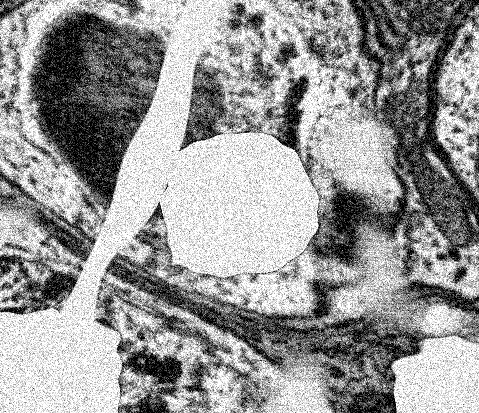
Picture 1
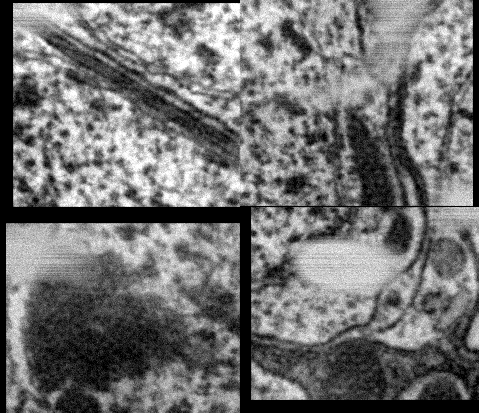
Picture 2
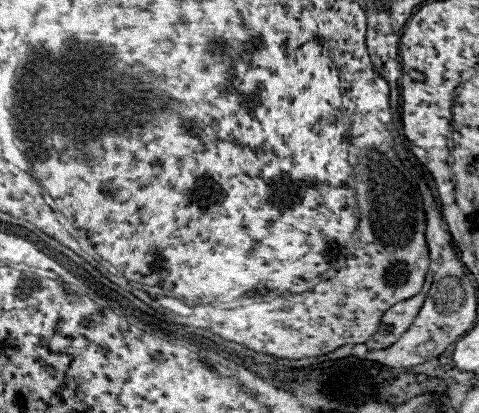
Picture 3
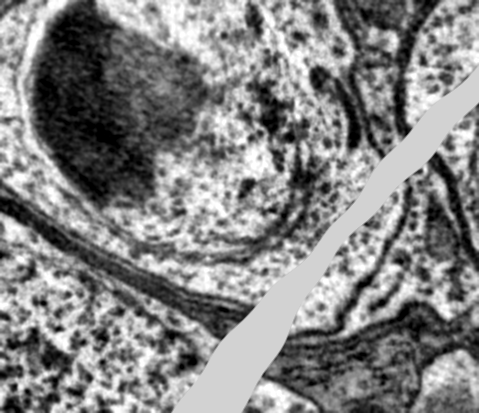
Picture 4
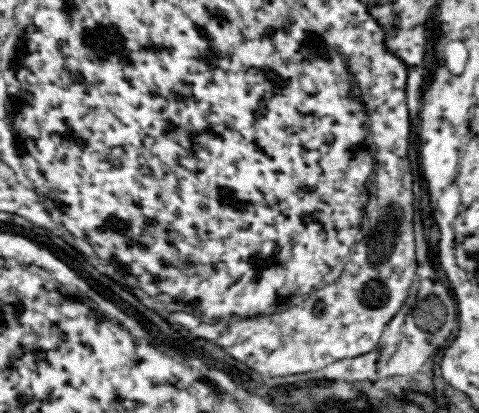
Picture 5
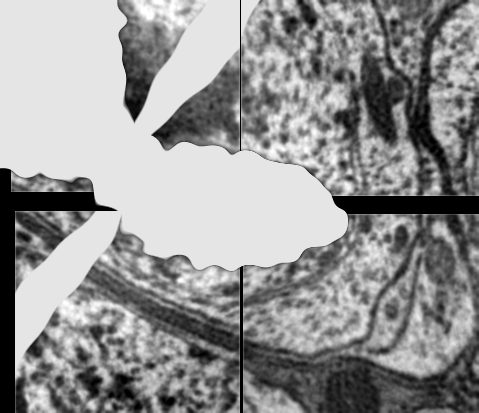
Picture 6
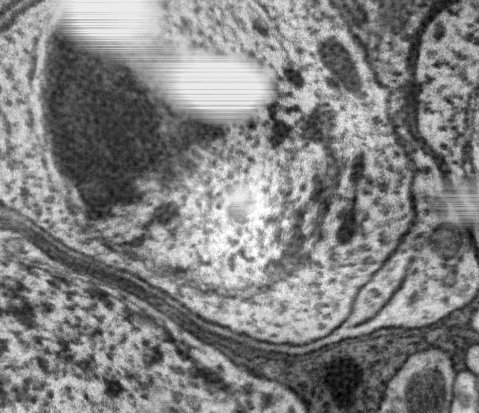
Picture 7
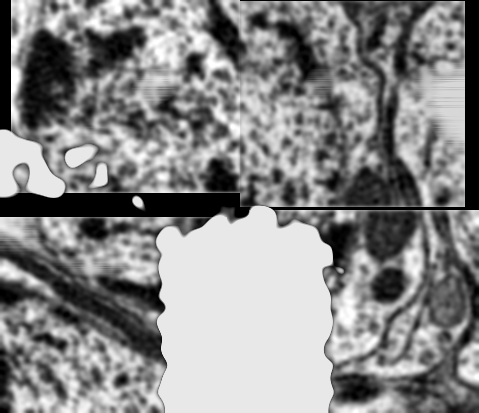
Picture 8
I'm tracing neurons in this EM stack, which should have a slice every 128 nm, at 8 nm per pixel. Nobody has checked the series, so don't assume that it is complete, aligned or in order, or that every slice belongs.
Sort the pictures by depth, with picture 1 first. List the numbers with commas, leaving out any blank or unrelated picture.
1, 4, 7, 6, 2, 3, 8, 5

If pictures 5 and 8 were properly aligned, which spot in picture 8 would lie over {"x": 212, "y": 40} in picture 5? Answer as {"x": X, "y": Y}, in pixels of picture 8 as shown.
{"x": 226, "y": 16}

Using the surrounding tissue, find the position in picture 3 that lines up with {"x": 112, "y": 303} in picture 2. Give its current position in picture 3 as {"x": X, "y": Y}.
{"x": 105, "y": 78}

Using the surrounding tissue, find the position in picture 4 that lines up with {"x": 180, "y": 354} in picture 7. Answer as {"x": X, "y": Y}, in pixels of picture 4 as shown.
{"x": 165, "y": 337}

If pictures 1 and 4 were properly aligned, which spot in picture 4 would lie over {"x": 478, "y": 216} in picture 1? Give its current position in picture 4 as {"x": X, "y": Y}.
{"x": 465, "y": 216}

